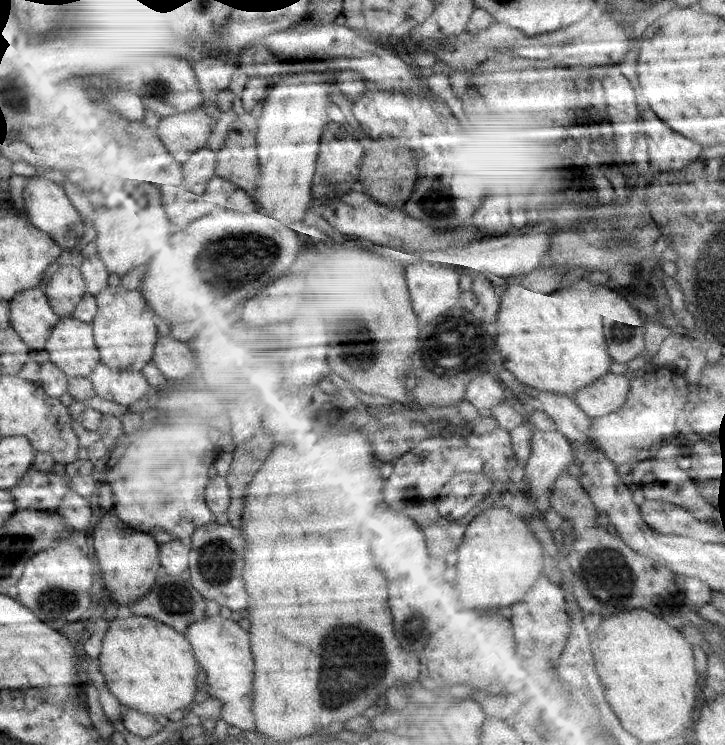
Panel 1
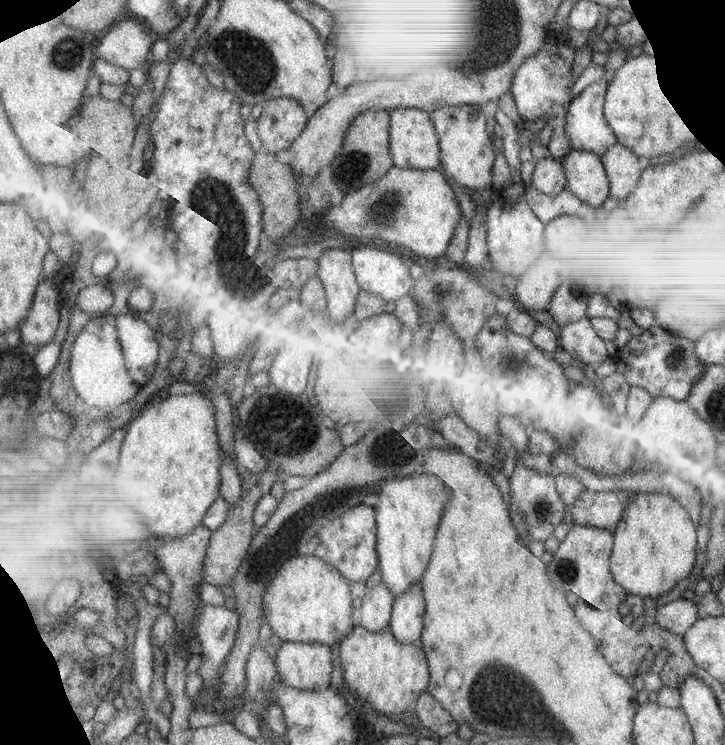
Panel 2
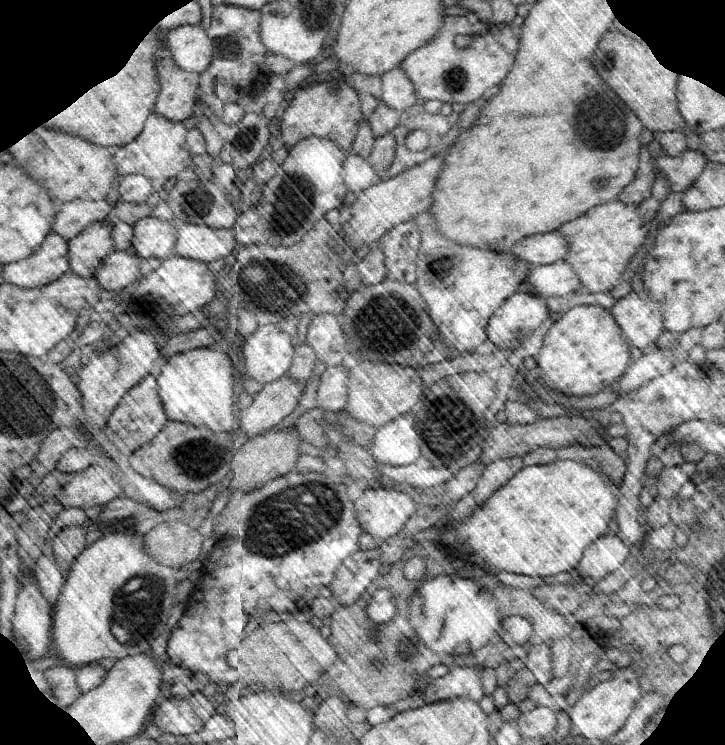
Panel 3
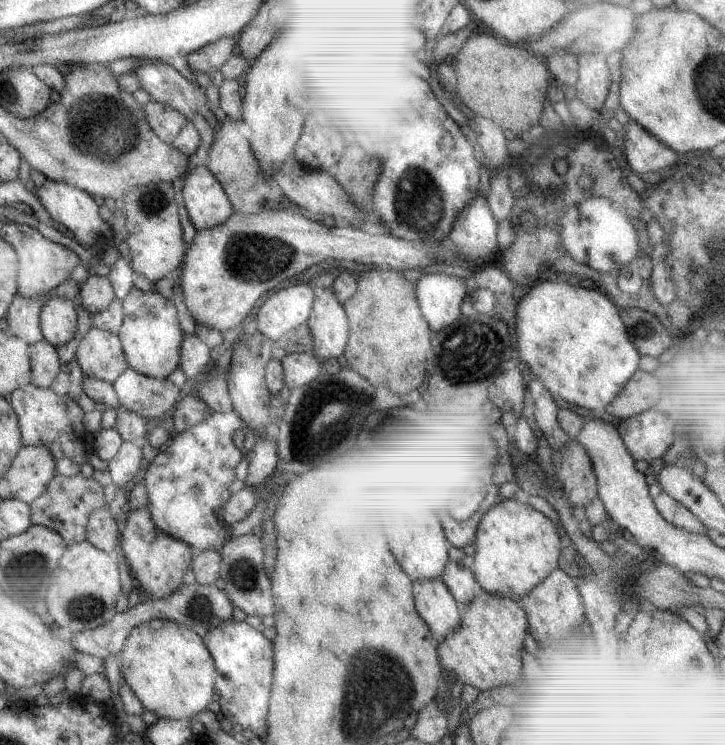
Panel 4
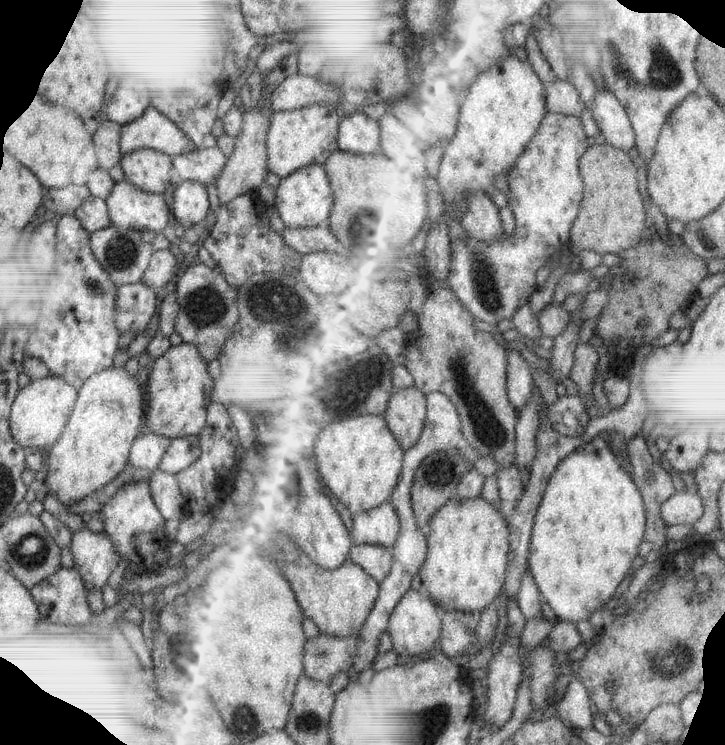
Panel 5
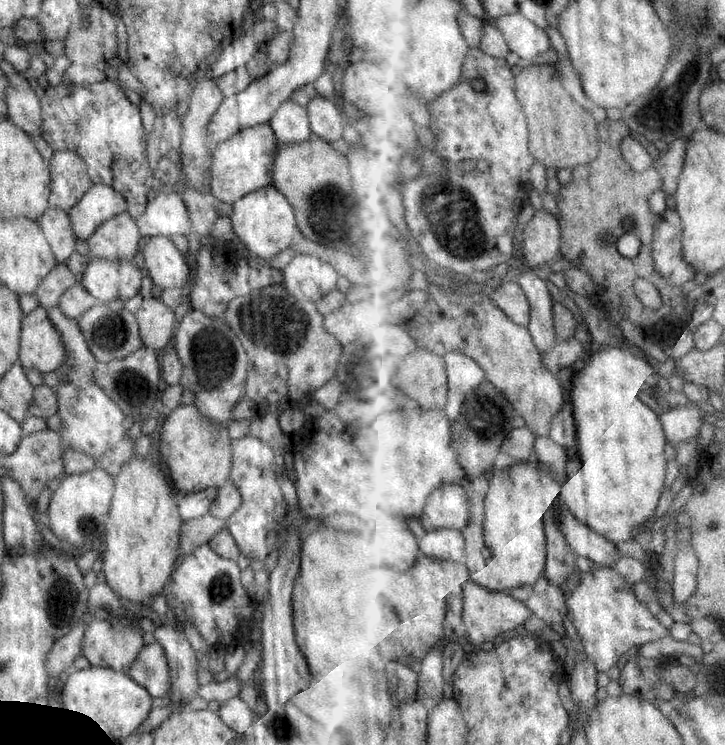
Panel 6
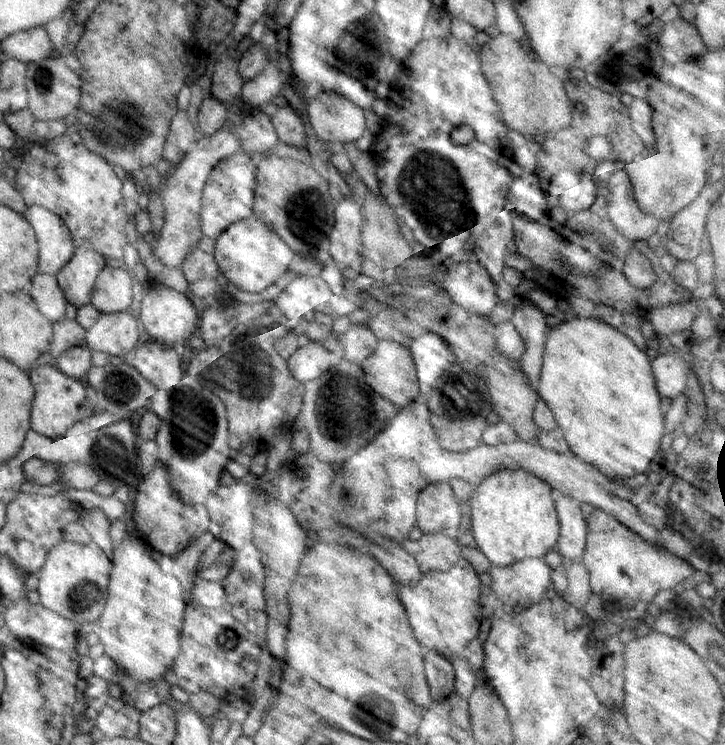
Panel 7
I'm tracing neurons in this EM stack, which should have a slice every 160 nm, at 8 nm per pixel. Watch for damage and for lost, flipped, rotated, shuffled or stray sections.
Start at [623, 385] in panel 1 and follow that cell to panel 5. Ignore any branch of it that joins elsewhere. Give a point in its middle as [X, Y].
[683, 508]

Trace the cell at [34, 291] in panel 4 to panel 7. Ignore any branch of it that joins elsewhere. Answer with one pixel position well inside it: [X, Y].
[55, 245]

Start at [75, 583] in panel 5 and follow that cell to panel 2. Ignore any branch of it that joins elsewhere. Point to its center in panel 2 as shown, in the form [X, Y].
[679, 616]

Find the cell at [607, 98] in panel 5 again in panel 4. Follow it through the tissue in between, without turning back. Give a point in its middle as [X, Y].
[424, 8]

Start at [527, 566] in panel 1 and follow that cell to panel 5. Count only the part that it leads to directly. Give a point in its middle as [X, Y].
[463, 566]

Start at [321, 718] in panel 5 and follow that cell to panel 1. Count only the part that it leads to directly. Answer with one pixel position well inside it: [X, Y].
[460, 723]

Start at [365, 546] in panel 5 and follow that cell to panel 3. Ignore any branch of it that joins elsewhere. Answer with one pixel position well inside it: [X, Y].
[560, 278]

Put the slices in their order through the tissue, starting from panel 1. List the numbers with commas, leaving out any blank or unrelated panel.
1, 4, 2, 3, 7, 6, 5

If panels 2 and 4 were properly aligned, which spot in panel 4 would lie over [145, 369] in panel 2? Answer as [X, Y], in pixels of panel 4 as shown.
[576, 258]

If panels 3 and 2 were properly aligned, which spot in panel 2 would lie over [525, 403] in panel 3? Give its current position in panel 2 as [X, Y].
[274, 517]

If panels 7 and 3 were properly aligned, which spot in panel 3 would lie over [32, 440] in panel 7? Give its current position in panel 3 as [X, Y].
[156, 105]

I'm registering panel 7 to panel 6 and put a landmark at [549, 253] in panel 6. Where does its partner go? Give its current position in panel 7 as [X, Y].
[503, 239]

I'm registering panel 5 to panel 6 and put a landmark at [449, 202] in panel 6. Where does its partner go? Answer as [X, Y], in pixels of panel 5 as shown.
[483, 244]

